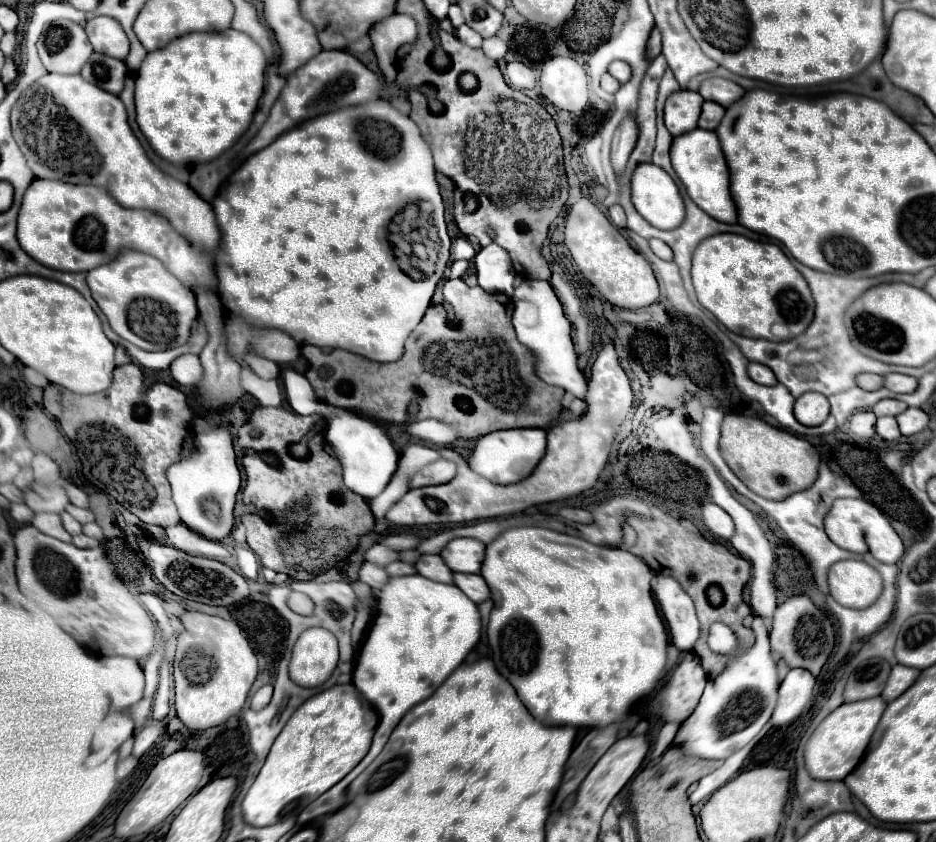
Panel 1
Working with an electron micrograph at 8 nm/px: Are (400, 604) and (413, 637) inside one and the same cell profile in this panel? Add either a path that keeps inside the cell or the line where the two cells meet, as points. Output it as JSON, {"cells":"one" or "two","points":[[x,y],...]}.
{"cells":"one","points":[[417,614]]}

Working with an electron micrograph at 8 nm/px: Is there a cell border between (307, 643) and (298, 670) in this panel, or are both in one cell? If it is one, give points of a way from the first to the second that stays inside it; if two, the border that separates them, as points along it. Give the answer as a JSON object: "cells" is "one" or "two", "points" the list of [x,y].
{"cells":"one","points":[[298,656]]}

